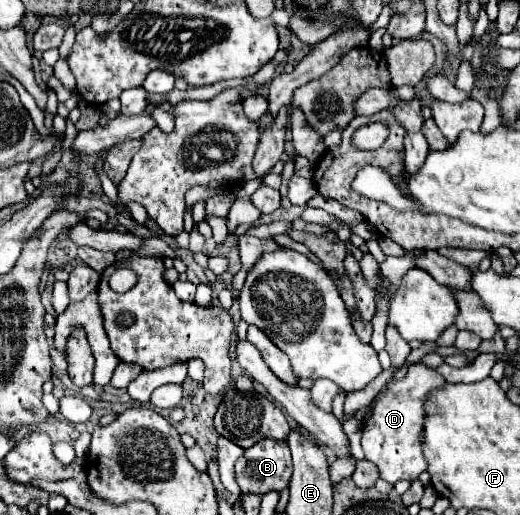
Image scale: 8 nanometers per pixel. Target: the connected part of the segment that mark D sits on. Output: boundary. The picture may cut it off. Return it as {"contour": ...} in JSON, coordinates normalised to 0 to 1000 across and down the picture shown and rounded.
{"contour":[[[812,703],[792,707],[781,734],[765,742],[750,742],[750,757],[723,781],[715,808],[704,816],[696,831],[696,870],[704,893],[719,897],[731,913],[731,928],[758,940],[765,932],[800,932],[812,917],[823,913],[823,897],[812,882],[808,843],[812,843],[812,781],[819,765],[850,750],[854,734],[819,715]]]}

